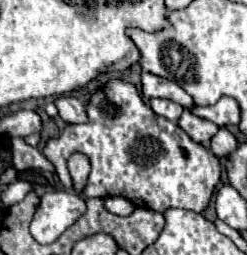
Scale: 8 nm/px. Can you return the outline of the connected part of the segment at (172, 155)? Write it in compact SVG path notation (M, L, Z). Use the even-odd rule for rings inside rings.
M111 80L107 86L97 90L87 104L89 122L87 124L67 124L57 140L49 140L43 148L45 158L59 172L59 180L65 188L73 188L71 174L67 170L67 160L71 154L81 152L91 162L91 172L85 188L79 192L83 200L103 198L103 196L123 196L137 208L147 208L155 212L165 212L169 208L187 208L193 212L203 212L211 200L215 186L221 180L221 162L205 146L193 142L175 122L157 116L137 94L133 84L121 80Z

